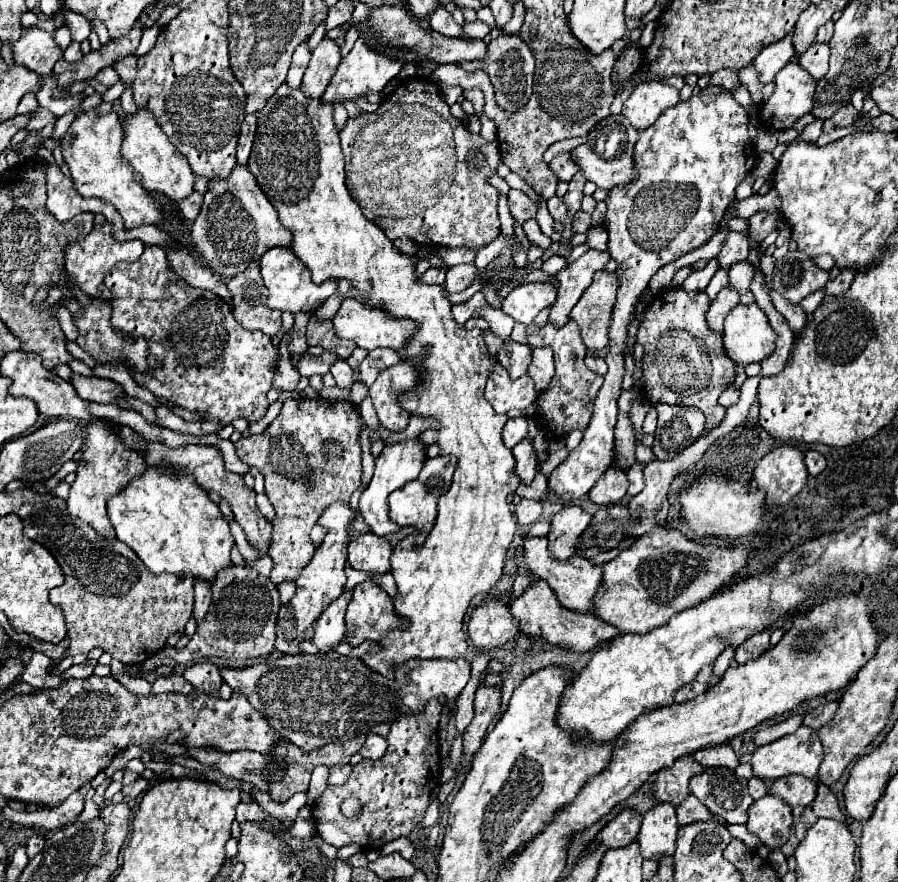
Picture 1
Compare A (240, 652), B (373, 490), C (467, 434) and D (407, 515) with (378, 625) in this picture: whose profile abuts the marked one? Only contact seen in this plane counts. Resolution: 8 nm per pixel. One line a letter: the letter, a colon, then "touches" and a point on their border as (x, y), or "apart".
A: apart
B: apart
C: touches (399, 616)
D: apart

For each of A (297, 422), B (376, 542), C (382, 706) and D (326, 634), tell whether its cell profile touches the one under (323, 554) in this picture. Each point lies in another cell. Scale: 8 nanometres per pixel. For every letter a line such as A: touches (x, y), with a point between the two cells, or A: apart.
A: touches (329, 505)
B: touches (347, 550)
C: touches (292, 654)
D: touches (326, 607)

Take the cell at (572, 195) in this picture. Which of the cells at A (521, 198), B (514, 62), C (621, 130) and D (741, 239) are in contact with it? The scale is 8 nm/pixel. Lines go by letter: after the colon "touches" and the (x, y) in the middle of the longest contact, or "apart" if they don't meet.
A: apart
B: apart
C: touches (583, 174)
D: apart

